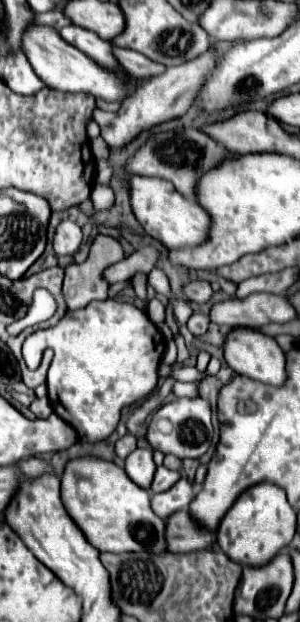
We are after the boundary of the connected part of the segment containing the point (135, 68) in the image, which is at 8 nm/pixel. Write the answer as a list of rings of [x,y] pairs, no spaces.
[[[114,48],[114,56],[132,76],[138,76],[138,78],[150,78],[150,76],[166,72],[166,66],[162,66],[158,62],[152,62],[150,58],[146,58],[144,54],[136,54],[134,50]]]

